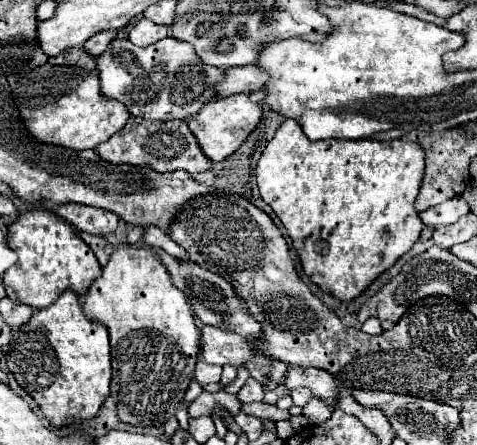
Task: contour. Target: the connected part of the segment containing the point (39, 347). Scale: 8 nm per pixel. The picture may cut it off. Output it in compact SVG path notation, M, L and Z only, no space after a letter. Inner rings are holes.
M68 289L64 291L58 301L52 305L34 311L30 321L18 329L10 341L8 353L6 353L8 369L14 373L16 381L34 397L34 401L40 405L42 413L54 427L68 425L72 419L90 419L98 413L104 399L110 393L110 343L108 343L108 329L102 323L90 321L82 305L78 301L78 295Z

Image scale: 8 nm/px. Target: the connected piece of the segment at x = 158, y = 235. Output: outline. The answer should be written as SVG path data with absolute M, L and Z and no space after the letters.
M154 225L146 227L144 241L146 241L146 245L150 245L150 247L160 247L160 249L164 249L164 251L170 253L172 257L176 257L178 261L190 261L190 257L186 257L186 251L184 251L178 243L174 243L168 233L160 231L160 229L154 227Z

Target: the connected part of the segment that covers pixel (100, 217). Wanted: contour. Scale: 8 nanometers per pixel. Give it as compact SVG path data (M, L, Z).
M64 203L52 207L54 213L58 213L62 219L72 223L76 229L86 231L90 235L108 235L116 229L118 217L106 209L96 209L80 203Z

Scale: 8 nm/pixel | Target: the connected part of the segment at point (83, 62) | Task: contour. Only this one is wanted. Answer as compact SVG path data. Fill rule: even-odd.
M64 49L60 55L50 57L50 63L54 65L76 65L82 69L94 69L96 67L96 57L90 57L86 49Z

